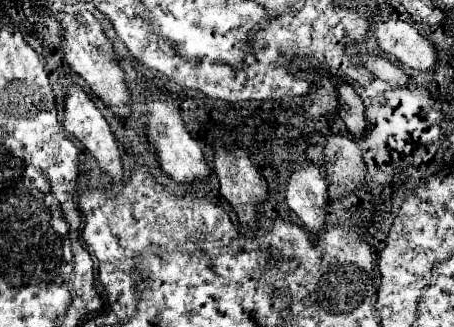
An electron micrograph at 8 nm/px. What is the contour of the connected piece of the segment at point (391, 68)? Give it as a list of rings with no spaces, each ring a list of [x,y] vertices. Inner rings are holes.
[[[361,55],[361,61],[363,61],[363,65],[365,65],[375,77],[387,81],[387,83],[393,85],[393,87],[407,87],[407,83],[411,83],[409,75],[407,75],[401,67],[389,63],[389,61],[383,59],[383,57]]]

